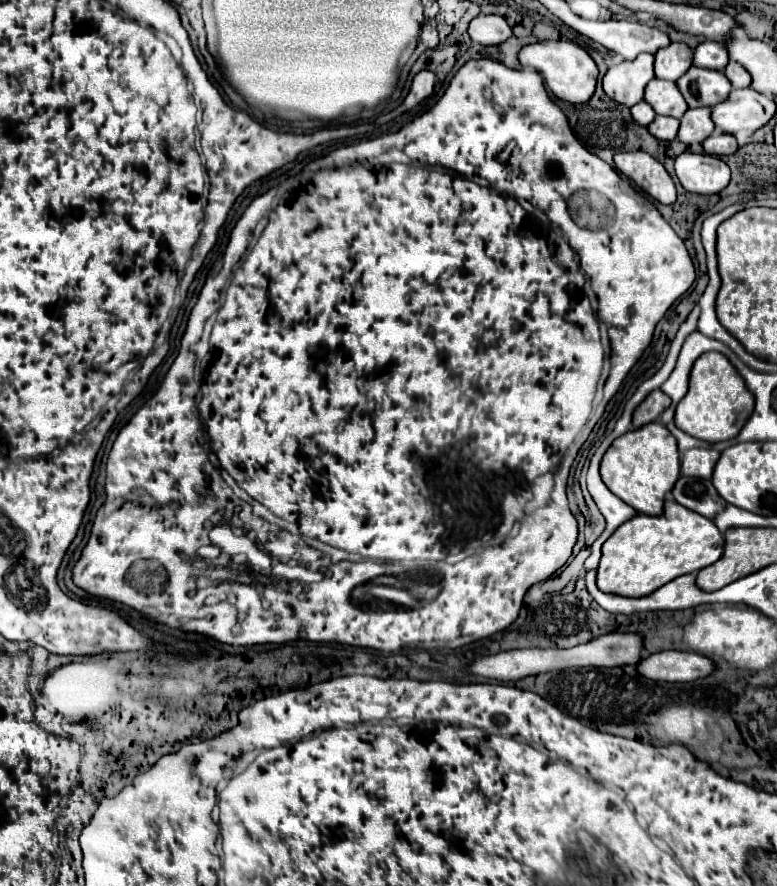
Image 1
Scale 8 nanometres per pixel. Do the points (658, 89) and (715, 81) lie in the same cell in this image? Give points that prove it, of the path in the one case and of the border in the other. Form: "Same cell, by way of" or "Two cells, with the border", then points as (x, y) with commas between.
Two cells, with the border (676, 82), (676, 84), (678, 84), (679, 86), (680, 92), (682, 92), (682, 96), (686, 99), (689, 108)

